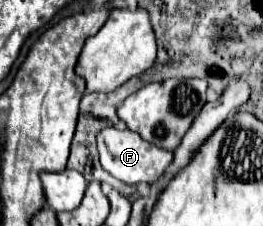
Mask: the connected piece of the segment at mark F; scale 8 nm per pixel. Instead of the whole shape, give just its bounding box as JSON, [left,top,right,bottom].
[97,125,173,185]

